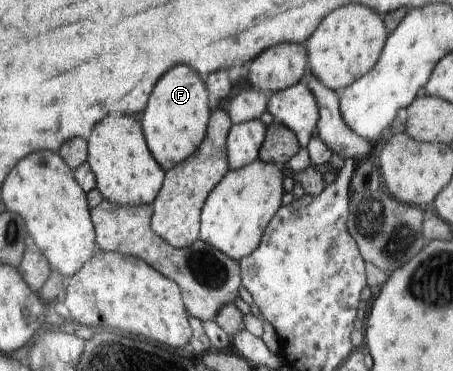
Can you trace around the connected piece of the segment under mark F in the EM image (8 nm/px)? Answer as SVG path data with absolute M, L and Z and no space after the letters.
M176 66L170 72L166 72L160 82L156 82L152 90L152 102L148 102L148 110L144 110L144 135L147 136L148 147L151 148L154 160L160 164L163 170L170 170L176 164L194 155L198 151L198 146L204 140L209 123L210 110L208 106L208 96L204 79L200 80L198 74L188 68L188 66Z

